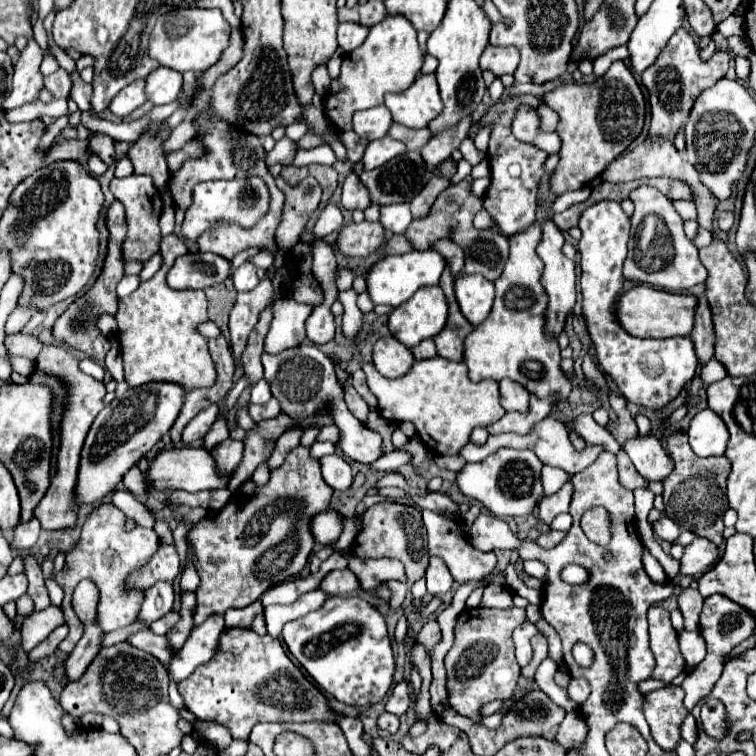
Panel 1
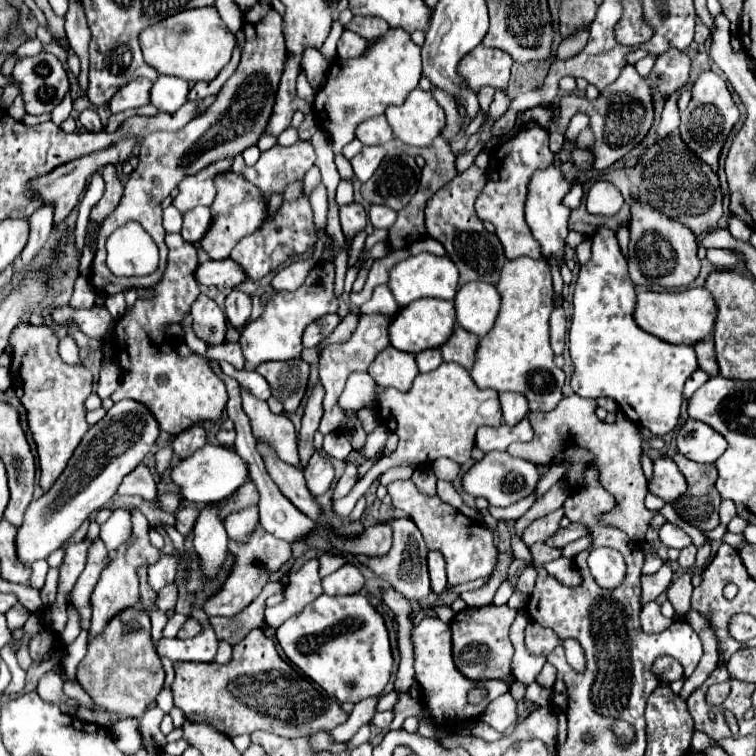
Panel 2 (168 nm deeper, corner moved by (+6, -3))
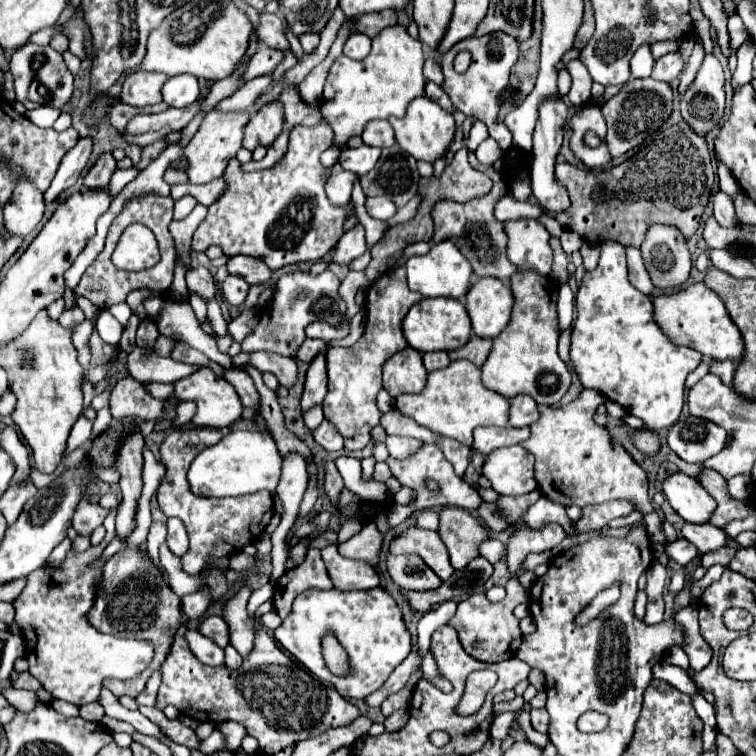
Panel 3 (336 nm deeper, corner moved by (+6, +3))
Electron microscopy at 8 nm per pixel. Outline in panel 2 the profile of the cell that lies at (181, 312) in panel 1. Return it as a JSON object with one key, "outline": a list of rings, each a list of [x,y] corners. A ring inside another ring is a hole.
{"outline":[[[169,233],[165,237],[169,247],[169,261],[161,283],[155,287],[153,299],[137,299],[135,307],[125,313],[125,317],[117,323],[117,331],[123,331],[123,341],[115,337],[115,357],[121,365],[123,379],[111,399],[117,403],[121,399],[133,399],[153,413],[161,431],[169,435],[179,435],[181,431],[197,425],[197,423],[221,423],[223,411],[227,407],[229,395],[225,383],[209,369],[207,361],[199,355],[191,355],[181,359],[171,345],[167,345],[165,325],[179,323],[199,295],[197,281],[193,279],[193,271],[199,265],[197,251],[191,243],[187,243],[181,233]]]}

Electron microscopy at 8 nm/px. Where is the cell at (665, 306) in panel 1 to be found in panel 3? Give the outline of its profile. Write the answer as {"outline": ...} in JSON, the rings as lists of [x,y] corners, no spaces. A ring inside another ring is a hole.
{"outline":[[[703,281],[691,283],[685,289],[679,289],[669,295],[653,297],[653,313],[655,313],[653,319],[657,319],[657,325],[661,327],[661,331],[675,345],[697,349],[711,359],[741,361],[741,355],[743,355],[741,333],[735,327],[735,323],[729,321],[727,309],[719,299],[719,295],[713,293],[713,289],[709,289]]]}

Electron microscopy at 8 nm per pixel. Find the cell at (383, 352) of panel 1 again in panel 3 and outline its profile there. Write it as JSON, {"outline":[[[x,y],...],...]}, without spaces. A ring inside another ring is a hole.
{"outline":[[[413,347],[389,357],[389,361],[383,365],[383,387],[391,397],[401,393],[419,393],[425,387],[425,379],[427,371]]]}

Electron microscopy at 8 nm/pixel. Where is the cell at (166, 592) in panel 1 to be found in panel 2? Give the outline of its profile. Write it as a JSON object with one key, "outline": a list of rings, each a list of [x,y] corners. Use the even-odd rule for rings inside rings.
{"outline":[[[177,553],[161,555],[161,559],[149,567],[149,585],[155,591],[159,591],[161,587],[165,587],[165,583],[169,583],[169,579],[173,579],[173,575],[177,575],[177,571],[179,571]]]}

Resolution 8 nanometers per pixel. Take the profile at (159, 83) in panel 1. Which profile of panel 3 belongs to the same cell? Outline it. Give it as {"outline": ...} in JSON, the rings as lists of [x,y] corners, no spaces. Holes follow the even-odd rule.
{"outline":[[[175,75],[169,77],[161,89],[163,101],[169,107],[187,107],[199,95],[199,83],[193,75]]]}

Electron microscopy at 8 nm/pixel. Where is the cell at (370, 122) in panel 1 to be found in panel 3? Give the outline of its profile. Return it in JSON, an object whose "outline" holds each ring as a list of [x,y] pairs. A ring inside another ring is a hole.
{"outline":[[[369,121],[369,125],[365,125],[365,131],[361,137],[363,137],[365,145],[373,145],[373,147],[381,147],[381,149],[395,143],[393,127],[389,125],[389,121]]]}

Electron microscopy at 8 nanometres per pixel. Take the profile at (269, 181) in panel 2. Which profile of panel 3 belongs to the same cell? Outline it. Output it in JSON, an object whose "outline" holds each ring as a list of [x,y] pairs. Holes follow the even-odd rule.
{"outline":[[[321,121],[317,127],[311,127],[311,129],[295,127],[291,131],[287,153],[271,169],[243,171],[241,163],[233,157],[225,169],[225,175],[223,175],[225,191],[209,207],[205,221],[201,221],[201,225],[197,227],[197,231],[193,235],[191,247],[195,251],[205,251],[207,245],[221,245],[221,249],[227,257],[233,257],[233,255],[257,257],[257,259],[265,261],[265,265],[269,265],[269,269],[279,269],[283,265],[299,263],[299,261],[321,259],[331,247],[337,245],[339,237],[343,235],[343,221],[349,215],[353,215],[353,203],[347,203],[343,207],[333,207],[327,201],[327,195],[323,189],[325,181],[321,179],[323,165],[319,163],[319,155],[327,147],[331,147],[331,143],[333,143],[333,131],[325,121]]]}

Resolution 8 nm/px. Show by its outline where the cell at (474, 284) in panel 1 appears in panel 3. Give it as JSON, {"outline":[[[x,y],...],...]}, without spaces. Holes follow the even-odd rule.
{"outline":[[[481,277],[469,287],[469,293],[465,295],[465,307],[473,325],[473,333],[477,337],[493,339],[509,323],[513,295],[503,281],[495,277]]]}

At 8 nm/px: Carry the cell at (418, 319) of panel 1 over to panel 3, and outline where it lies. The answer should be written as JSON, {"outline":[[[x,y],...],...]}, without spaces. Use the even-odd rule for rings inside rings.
{"outline":[[[421,299],[415,303],[409,313],[403,319],[403,335],[407,343],[417,349],[419,353],[425,351],[451,351],[461,345],[465,345],[471,337],[471,321],[465,309],[465,303],[461,299]]]}

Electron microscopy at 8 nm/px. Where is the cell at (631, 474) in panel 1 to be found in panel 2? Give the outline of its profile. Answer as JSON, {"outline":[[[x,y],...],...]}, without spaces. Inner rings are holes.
{"outline":[[[579,395],[563,397],[561,403],[553,411],[531,411],[529,421],[535,431],[535,437],[529,443],[513,443],[507,447],[507,453],[513,457],[525,457],[535,465],[555,465],[555,463],[569,463],[563,479],[569,491],[581,489],[585,485],[583,473],[587,467],[599,469],[599,481],[607,493],[617,499],[615,509],[605,517],[607,523],[613,523],[621,531],[625,531],[633,541],[643,543],[645,533],[649,529],[649,521],[655,517],[655,511],[645,507],[647,495],[647,479],[641,469],[641,451],[643,441],[637,433],[635,423],[629,423],[621,411],[617,413],[615,423],[603,423],[595,415],[597,401],[595,399],[581,399]]]}

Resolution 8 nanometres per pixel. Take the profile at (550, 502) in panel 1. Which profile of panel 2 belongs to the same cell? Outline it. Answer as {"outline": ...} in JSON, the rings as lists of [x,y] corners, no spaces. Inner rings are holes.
{"outline":[[[557,509],[537,521],[533,521],[525,531],[523,531],[523,543],[531,547],[533,543],[545,543],[549,537],[553,537],[559,529],[559,523],[563,519],[563,509]]]}

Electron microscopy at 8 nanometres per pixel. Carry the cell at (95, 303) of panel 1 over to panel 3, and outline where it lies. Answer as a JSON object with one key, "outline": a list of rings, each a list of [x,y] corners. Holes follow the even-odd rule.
{"outline":[[[105,153],[97,159],[97,163],[89,169],[89,173],[83,177],[83,185],[89,189],[105,189],[111,181],[111,175],[115,173],[117,163],[111,153]]]}

